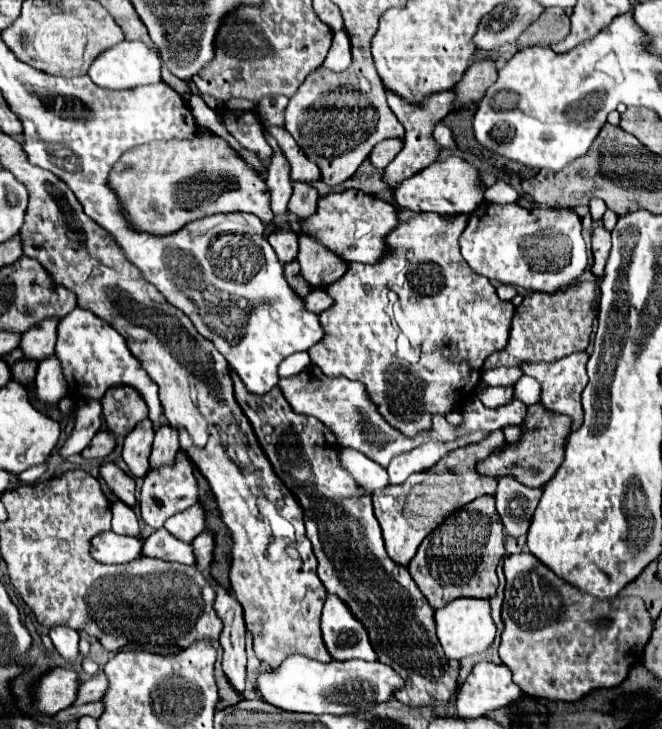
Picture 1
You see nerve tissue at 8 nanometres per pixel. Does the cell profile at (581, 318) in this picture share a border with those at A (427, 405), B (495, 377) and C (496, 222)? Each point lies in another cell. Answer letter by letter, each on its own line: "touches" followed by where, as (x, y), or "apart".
A: touches (505, 344)
B: touches (502, 365)
C: touches (554, 291)

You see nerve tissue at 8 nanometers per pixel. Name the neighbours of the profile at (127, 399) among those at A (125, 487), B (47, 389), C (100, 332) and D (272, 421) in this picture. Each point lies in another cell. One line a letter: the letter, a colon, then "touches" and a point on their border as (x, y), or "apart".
A: apart
B: apart
C: touches (136, 390)
D: apart

